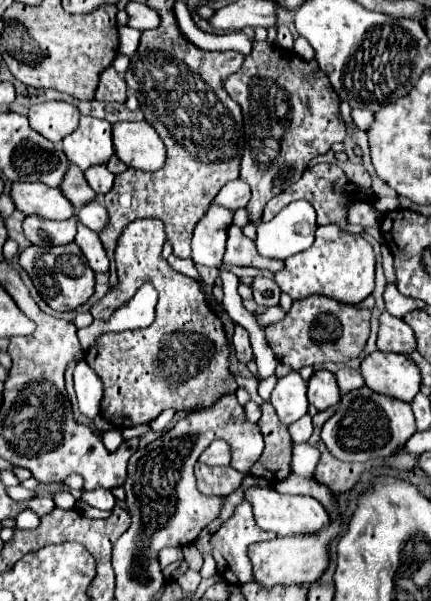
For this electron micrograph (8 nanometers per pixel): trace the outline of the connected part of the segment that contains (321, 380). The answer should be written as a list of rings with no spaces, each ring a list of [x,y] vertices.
[[[325,369],[315,371],[307,383],[307,397],[309,397],[309,403],[315,405],[319,411],[325,411],[325,409],[337,405],[339,387],[337,387],[335,375]]]

